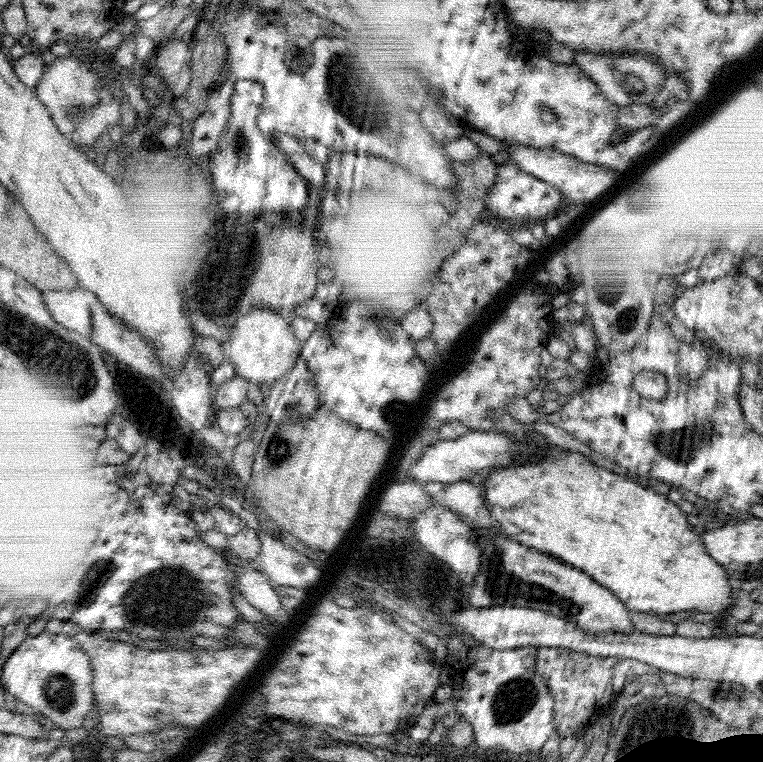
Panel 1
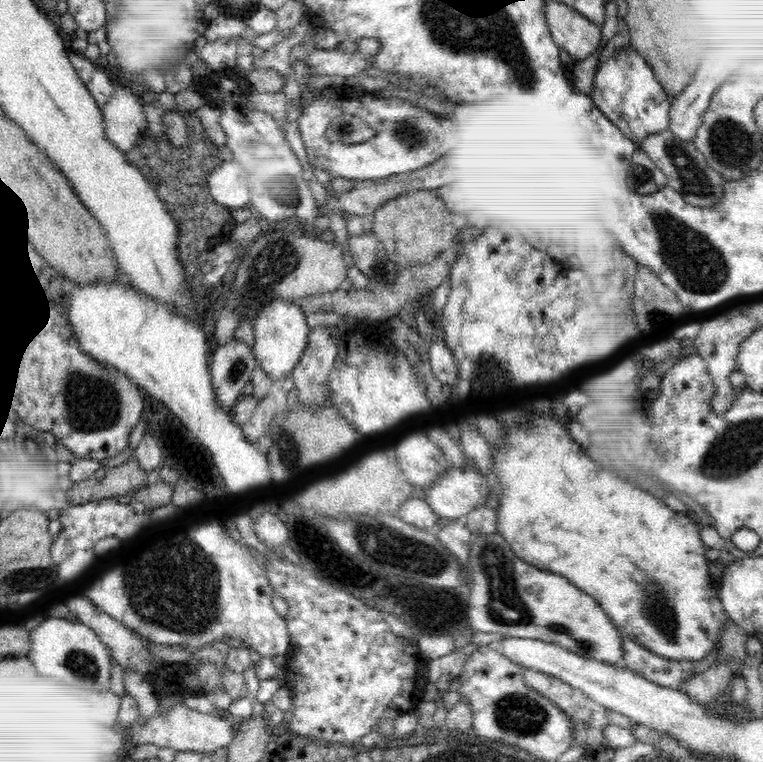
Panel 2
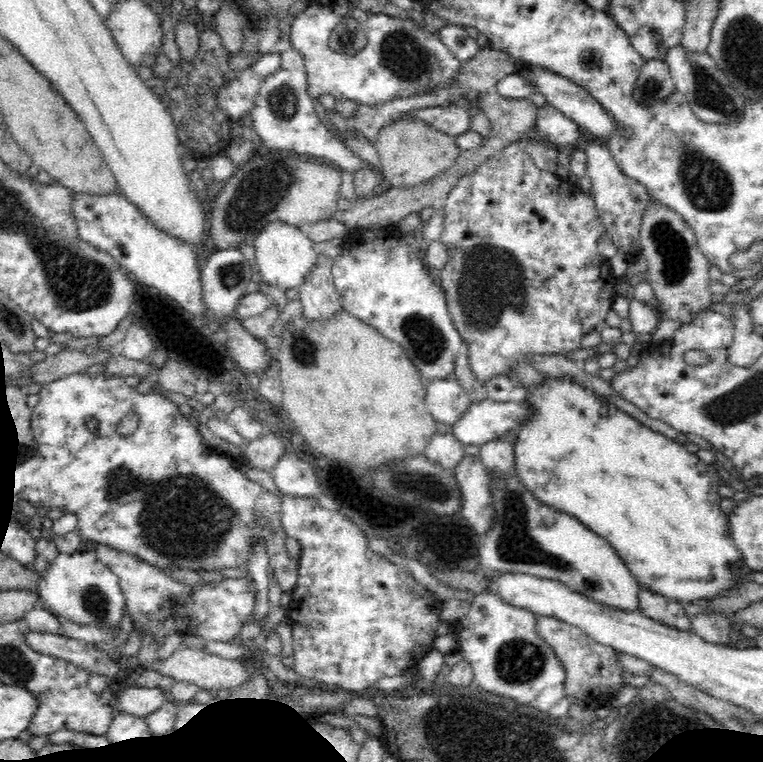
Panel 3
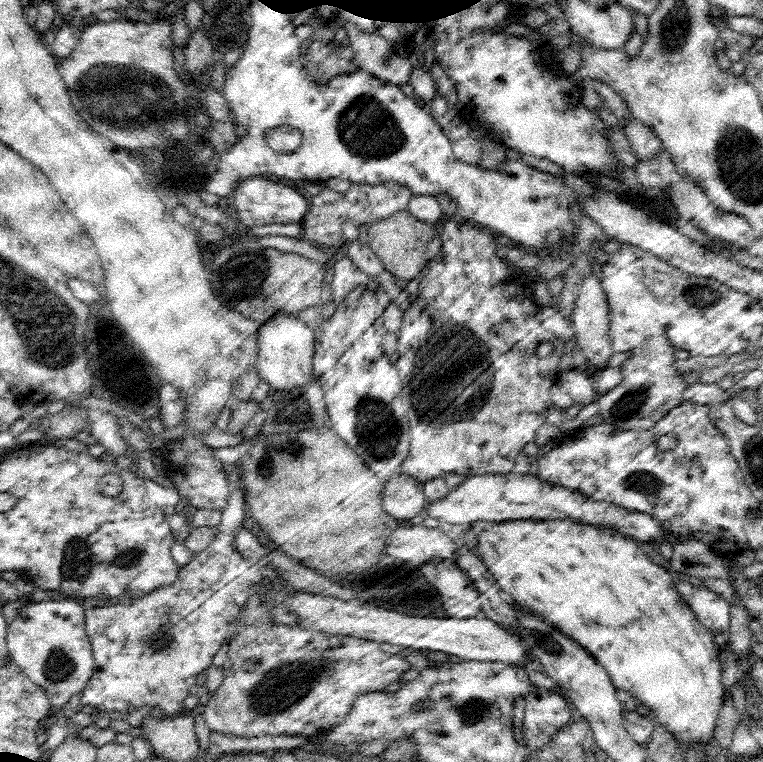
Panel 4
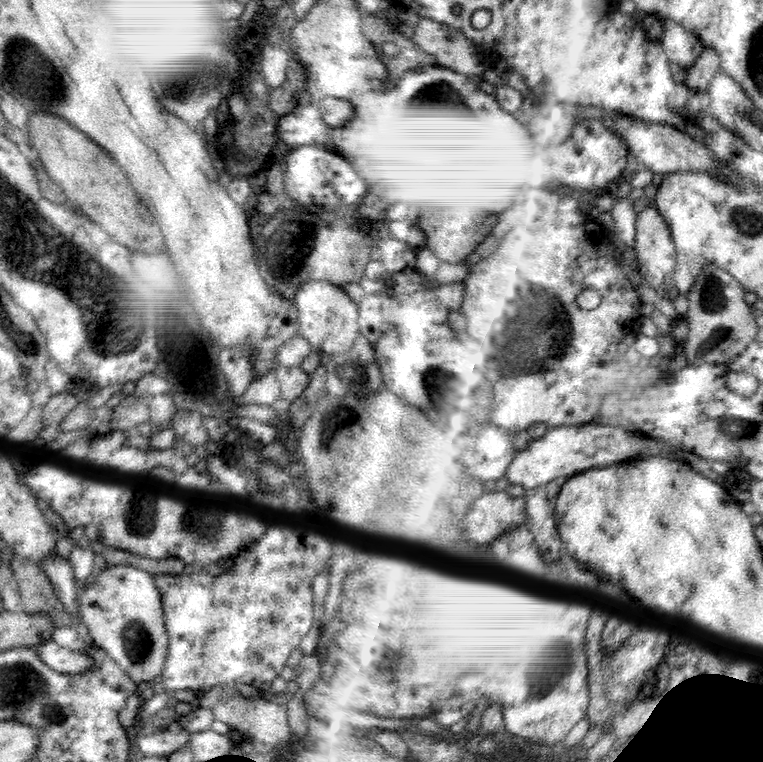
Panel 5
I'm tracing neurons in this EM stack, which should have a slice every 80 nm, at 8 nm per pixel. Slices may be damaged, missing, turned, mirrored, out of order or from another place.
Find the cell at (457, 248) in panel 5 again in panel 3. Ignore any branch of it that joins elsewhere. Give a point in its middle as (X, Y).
(412, 153)

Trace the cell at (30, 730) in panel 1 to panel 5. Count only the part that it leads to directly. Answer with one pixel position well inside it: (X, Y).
(65, 661)

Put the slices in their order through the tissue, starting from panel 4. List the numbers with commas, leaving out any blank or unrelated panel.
4, 5, 1, 3, 2

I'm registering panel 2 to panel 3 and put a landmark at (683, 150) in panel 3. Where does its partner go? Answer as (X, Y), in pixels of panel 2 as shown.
(672, 235)

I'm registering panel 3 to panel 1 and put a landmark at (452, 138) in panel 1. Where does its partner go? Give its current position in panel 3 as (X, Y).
(499, 78)

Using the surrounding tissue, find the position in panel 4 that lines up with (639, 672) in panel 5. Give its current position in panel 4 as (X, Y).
(566, 753)

